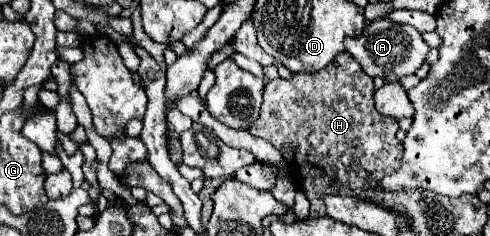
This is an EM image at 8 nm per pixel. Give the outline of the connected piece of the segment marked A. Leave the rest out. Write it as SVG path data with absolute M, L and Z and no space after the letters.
M381 18L381 20L373 20L371 24L367 24L367 28L363 30L361 36L347 40L345 50L361 64L361 68L369 76L373 76L373 78L381 76L383 80L391 82L393 78L401 80L403 76L415 74L421 68L421 64L425 62L429 46L425 44L421 34L413 26L397 24L387 18Z

